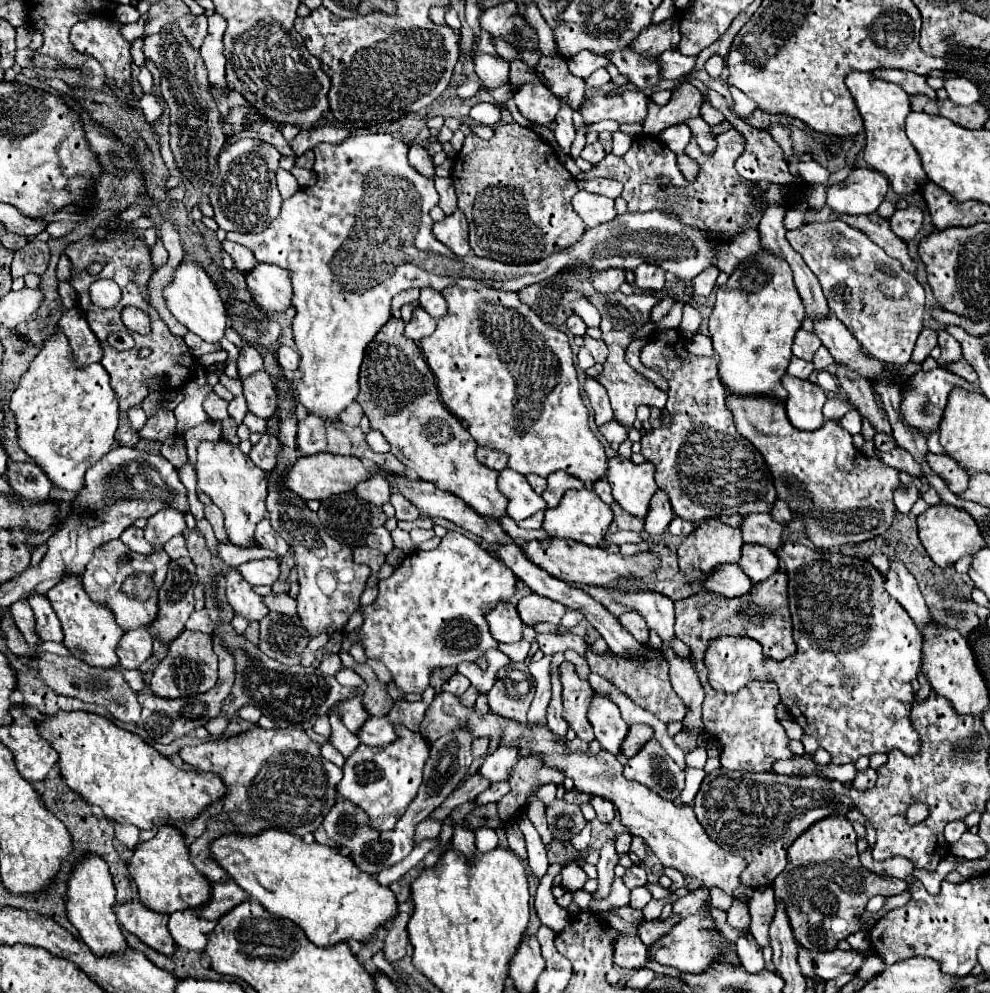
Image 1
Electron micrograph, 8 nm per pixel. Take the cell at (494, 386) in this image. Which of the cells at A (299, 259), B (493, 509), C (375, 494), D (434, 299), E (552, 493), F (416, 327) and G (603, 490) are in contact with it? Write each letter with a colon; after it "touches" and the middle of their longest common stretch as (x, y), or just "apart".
A: touches (480, 288)
B: touches (441, 397)
C: apart
D: touches (446, 305)
E: touches (569, 474)
F: touches (430, 334)
G: touches (598, 480)

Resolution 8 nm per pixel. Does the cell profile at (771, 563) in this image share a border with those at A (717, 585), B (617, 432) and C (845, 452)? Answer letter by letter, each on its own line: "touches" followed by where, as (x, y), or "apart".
A: touches (745, 573)
B: apart
C: apart

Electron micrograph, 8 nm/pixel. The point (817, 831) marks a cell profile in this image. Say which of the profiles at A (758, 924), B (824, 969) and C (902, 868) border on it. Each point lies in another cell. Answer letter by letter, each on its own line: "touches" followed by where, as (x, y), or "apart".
A: touches (773, 893)
B: touches (826, 951)
C: touches (870, 870)

